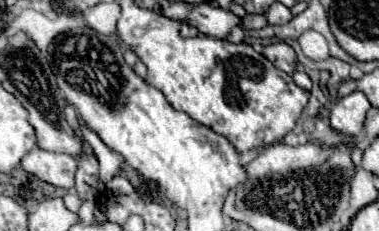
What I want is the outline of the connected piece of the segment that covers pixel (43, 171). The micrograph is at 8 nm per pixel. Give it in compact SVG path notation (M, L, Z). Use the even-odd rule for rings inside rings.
M35 149L23 157L21 167L35 175L41 181L47 181L61 189L71 189L75 185L77 159L65 153L51 153L43 149Z

